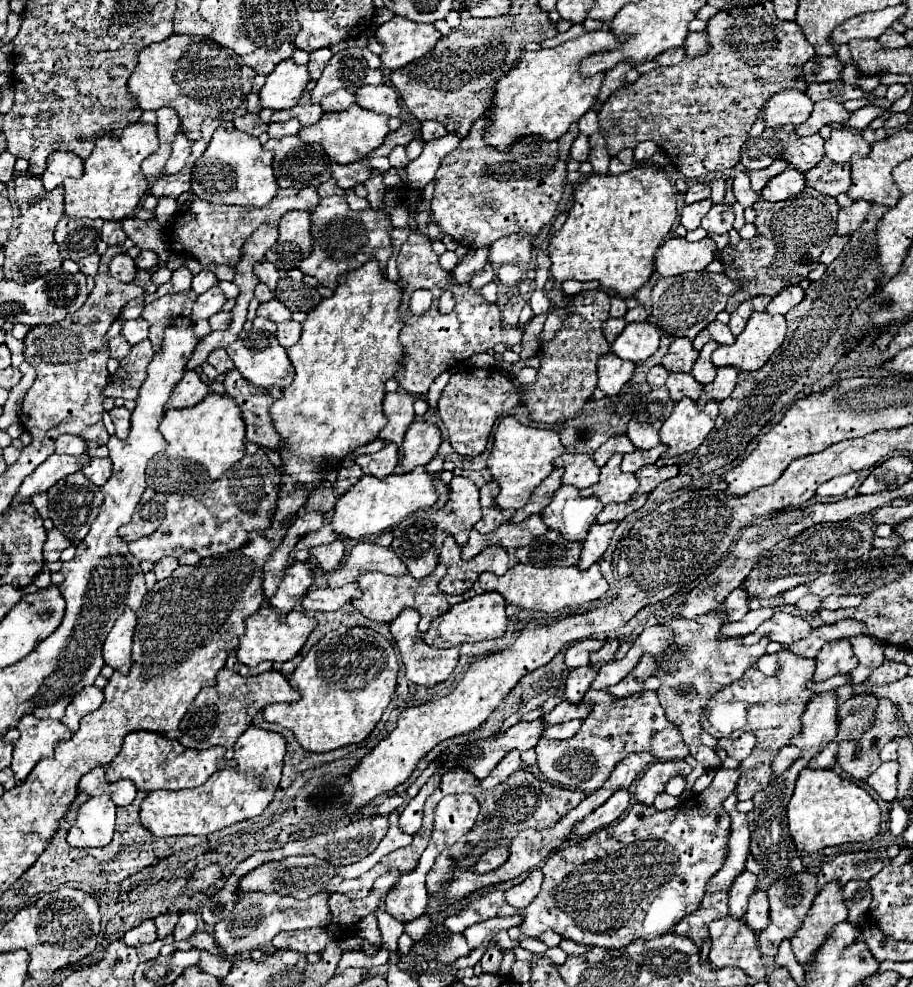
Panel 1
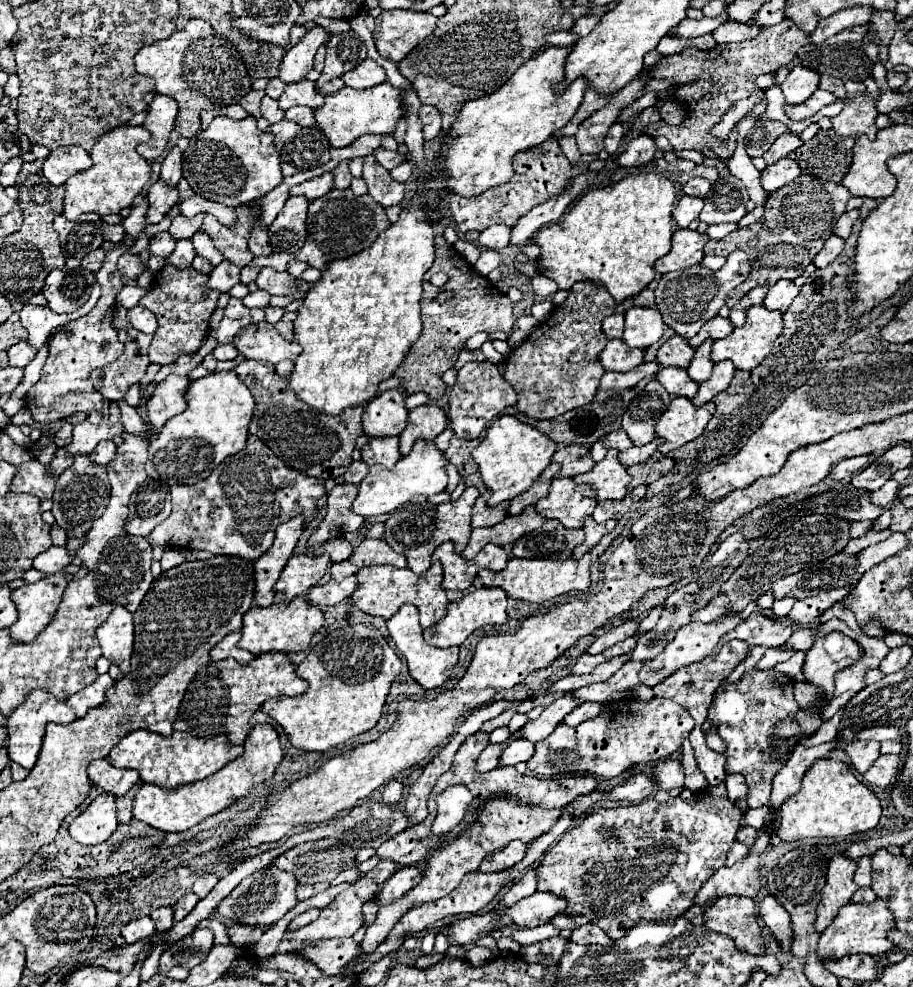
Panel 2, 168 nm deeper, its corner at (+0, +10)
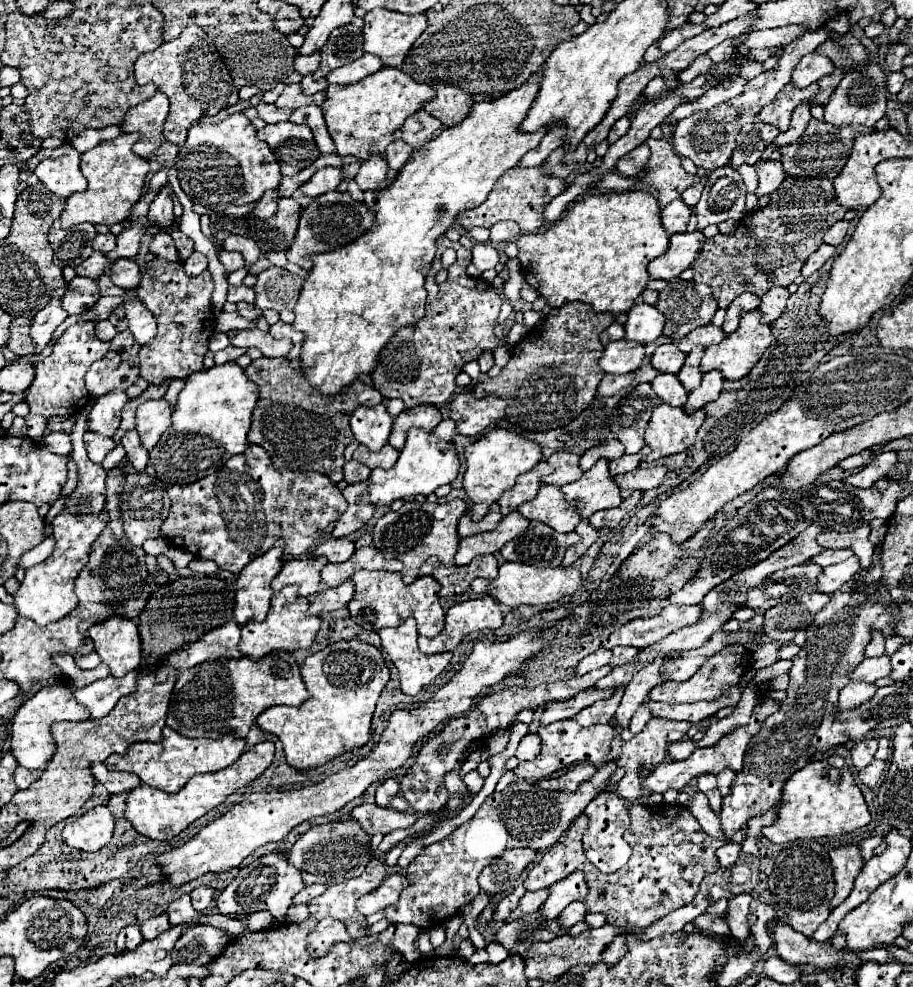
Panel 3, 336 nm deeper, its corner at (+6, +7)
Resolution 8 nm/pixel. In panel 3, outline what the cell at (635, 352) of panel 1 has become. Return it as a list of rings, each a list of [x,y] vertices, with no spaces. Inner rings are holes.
[[[634,304],[628,312],[626,320],[626,340],[628,342],[642,342],[650,344],[658,336],[662,336],[664,316],[650,304]]]

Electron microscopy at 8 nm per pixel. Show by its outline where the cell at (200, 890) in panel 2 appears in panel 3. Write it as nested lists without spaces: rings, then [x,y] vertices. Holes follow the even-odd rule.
[[[200,886],[200,888],[192,890],[190,896],[192,896],[192,906],[194,906],[198,912],[202,912],[202,910],[206,910],[206,908],[210,906],[212,896],[214,896],[214,890],[208,888],[208,886]]]

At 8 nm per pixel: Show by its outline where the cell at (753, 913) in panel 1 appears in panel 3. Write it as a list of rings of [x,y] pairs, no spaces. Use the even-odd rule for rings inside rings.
[[[784,922],[770,924],[770,934],[778,956],[788,964],[810,964],[820,970],[832,970],[838,968],[846,956],[846,948],[836,950],[830,942],[814,942]]]

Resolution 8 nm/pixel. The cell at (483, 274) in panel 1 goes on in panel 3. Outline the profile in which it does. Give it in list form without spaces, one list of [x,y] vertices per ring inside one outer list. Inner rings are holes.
[[[476,244],[472,248],[472,262],[480,272],[490,270],[498,264],[498,252],[490,244]]]

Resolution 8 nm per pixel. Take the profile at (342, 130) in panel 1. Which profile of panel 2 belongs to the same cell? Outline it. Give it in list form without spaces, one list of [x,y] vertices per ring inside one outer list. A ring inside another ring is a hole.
[[[388,81],[370,87],[370,89],[350,89],[342,87],[340,91],[326,95],[326,101],[320,109],[316,109],[316,121],[322,129],[322,133],[328,137],[328,141],[334,147],[348,147],[354,139],[366,133],[378,133],[378,135],[392,135],[396,129],[396,123],[404,117],[402,107],[404,93],[396,87],[392,87]]]

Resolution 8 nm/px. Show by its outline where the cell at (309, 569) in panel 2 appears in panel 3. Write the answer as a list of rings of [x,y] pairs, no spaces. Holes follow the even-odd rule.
[[[326,558],[288,560],[278,572],[278,576],[272,580],[272,590],[280,592],[284,586],[294,584],[298,586],[298,596],[310,596],[320,588],[320,570],[324,564],[326,564]]]

